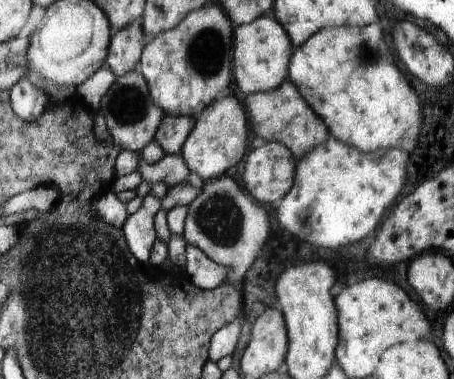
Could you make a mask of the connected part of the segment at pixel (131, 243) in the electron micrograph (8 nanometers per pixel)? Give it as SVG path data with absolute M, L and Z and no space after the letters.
M149 192L139 209L129 214L122 225L122 234L137 261L149 265L150 251L158 237L154 226L156 213L162 208L162 198Z

